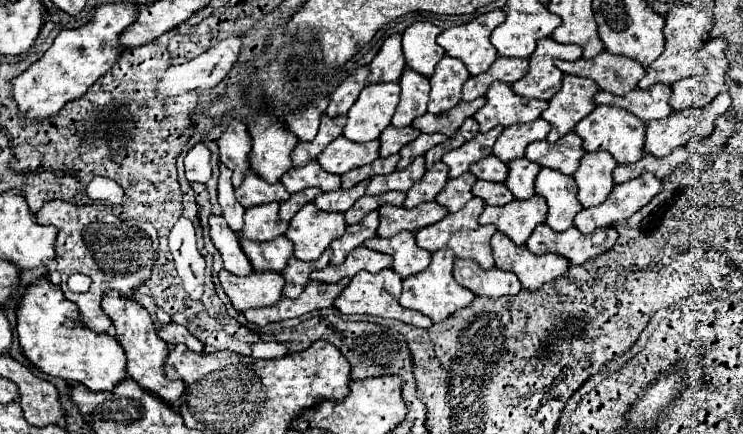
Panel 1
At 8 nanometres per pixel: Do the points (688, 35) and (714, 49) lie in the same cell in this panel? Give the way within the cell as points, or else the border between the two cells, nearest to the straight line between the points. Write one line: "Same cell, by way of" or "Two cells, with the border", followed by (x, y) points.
Two cells, with the border (671, 86), (676, 84), (676, 81), (681, 81), (688, 77), (703, 76), (706, 72), (706, 66), (699, 54), (707, 41)

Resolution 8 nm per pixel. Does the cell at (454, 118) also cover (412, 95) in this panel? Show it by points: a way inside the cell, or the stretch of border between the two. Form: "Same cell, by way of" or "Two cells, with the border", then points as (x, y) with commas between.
Two cells, with the border (412, 126), (412, 123), (414, 122), (414, 119), (416, 119), (416, 117), (420, 117), (420, 115), (424, 115), (424, 113), (427, 112)

